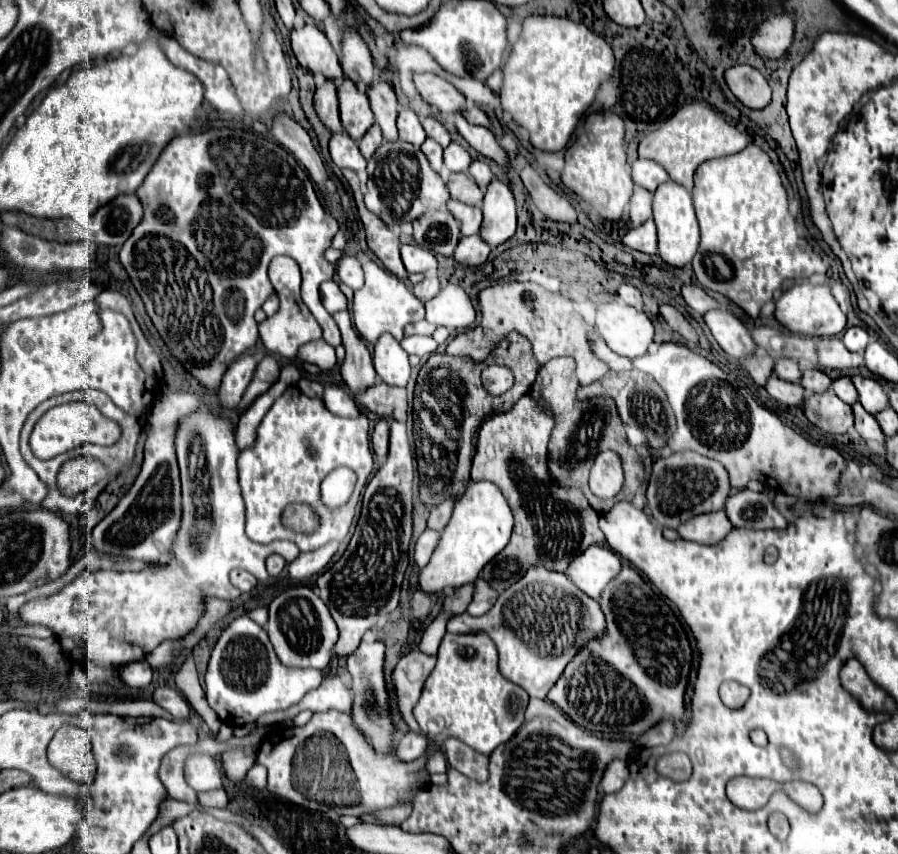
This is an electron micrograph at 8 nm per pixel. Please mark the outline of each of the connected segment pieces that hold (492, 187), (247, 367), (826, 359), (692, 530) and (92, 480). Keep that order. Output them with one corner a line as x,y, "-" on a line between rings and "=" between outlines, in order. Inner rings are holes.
497,179
489,183
481,209
483,209
481,237
487,245
497,247
505,243
509,237
513,237
517,227
515,199
505,183
=
249,353
241,355
229,365
219,387
219,405
223,409
235,409
239,405
249,381
253,379
255,367
257,367
257,359
=
839,337
817,339
819,365
827,369
855,369
863,365
863,353
851,353
=
715,511
715,513
703,513
703,515
697,515
697,517
689,519
687,523
677,527
677,533
683,539
689,539
689,541
697,541
697,543
705,543
705,545
715,545
731,529
733,529
733,525
727,519
725,511
=
87,457
71,459
59,471
59,489
61,493
73,497
85,491
87,487
95,485
101,477
105,477
105,473
107,473
105,465
97,459
87,459

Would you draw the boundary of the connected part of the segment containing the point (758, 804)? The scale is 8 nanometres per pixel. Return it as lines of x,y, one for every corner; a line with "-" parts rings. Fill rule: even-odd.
733,777
729,783
727,783
727,797
733,805
741,807
741,809
747,809
747,811
753,811
753,809
761,809
767,805
769,797
777,791
777,785
775,781
771,779
753,779
753,777

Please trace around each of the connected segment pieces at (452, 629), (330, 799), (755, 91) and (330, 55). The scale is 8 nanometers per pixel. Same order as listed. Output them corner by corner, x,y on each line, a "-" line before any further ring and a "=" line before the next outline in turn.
533,565
515,585
505,589
485,615
471,617
463,613
447,623
449,633
487,633
497,647
501,675
523,687
529,697
539,699
545,699
577,649
589,637
599,637
603,629
605,617
597,601
585,597
565,573
549,571
543,565
=
335,709
315,713
303,727
271,729
261,741
255,763
267,767
267,789
273,795
305,809
323,811
331,819
339,815
357,817
401,803
417,787
415,773
425,769
425,757
403,763
385,753
377,753
353,725
351,717
=
733,65
725,71
725,83
731,93
749,109
763,109
771,101
767,79
751,65
=
303,25
293,29
291,47
301,67
309,69
311,73
329,77
331,81
343,79
339,57
319,27

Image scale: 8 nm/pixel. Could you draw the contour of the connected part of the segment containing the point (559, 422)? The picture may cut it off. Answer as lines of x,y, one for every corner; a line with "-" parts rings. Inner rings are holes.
561,357
561,359
551,359
545,367
539,369
539,375
529,391
529,395
533,399
543,399
549,405
549,411
553,413
555,419
555,427
551,431
551,439
549,439
549,475
555,483
563,485
563,487
577,487
583,491
583,495
589,499
589,503
601,513
601,511
609,511
613,507
615,501
633,501
633,495
637,493
637,489
641,487
643,481
643,465
639,455
635,453
635,449
625,443
625,425
623,421
617,417
617,409
613,405
613,401
609,397
597,397
597,399
589,399
589,401
577,401
577,377
573,373
573,359
571,357
-
601,451
615,451
621,461
623,461
623,475
625,475
625,483
623,489
619,491
617,497
613,499
597,499
587,485
589,479
589,469
593,467
595,457

